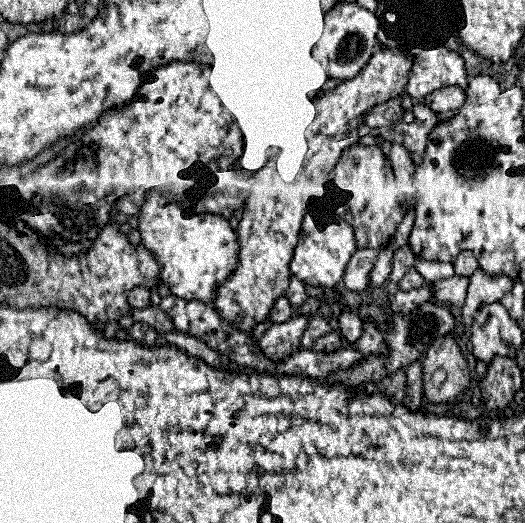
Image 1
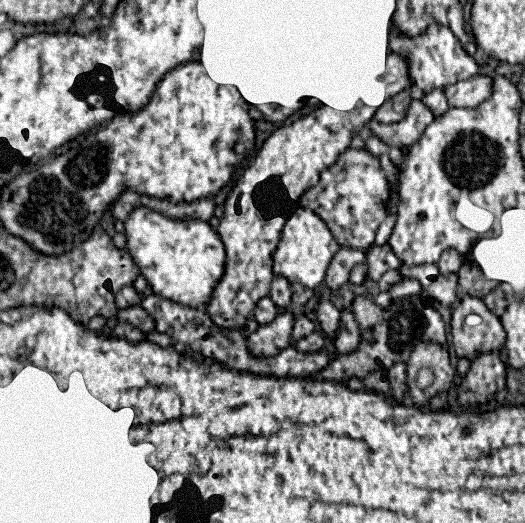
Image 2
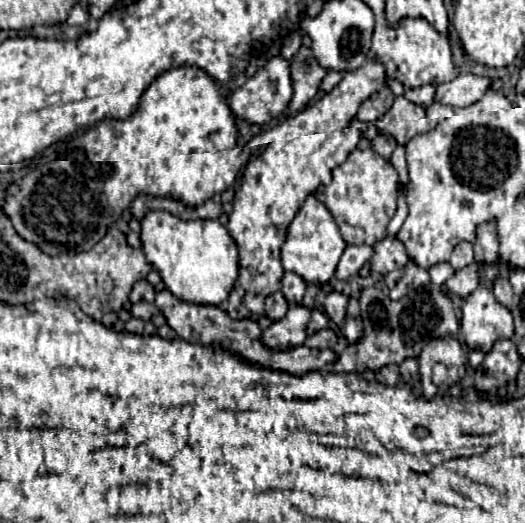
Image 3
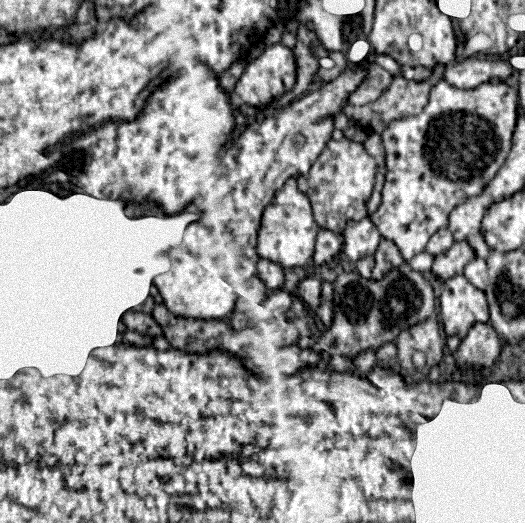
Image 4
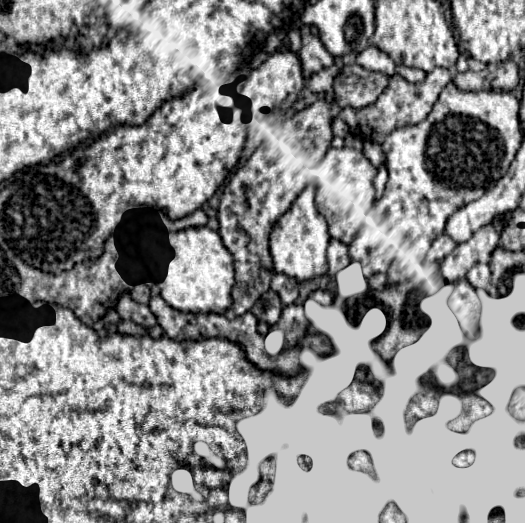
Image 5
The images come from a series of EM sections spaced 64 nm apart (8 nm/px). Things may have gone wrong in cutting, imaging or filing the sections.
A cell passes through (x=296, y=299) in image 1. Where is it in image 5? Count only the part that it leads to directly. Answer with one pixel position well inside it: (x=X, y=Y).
(x=288, y=288)

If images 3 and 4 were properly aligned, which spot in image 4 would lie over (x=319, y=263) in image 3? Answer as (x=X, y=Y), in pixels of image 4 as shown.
(x=298, y=252)

